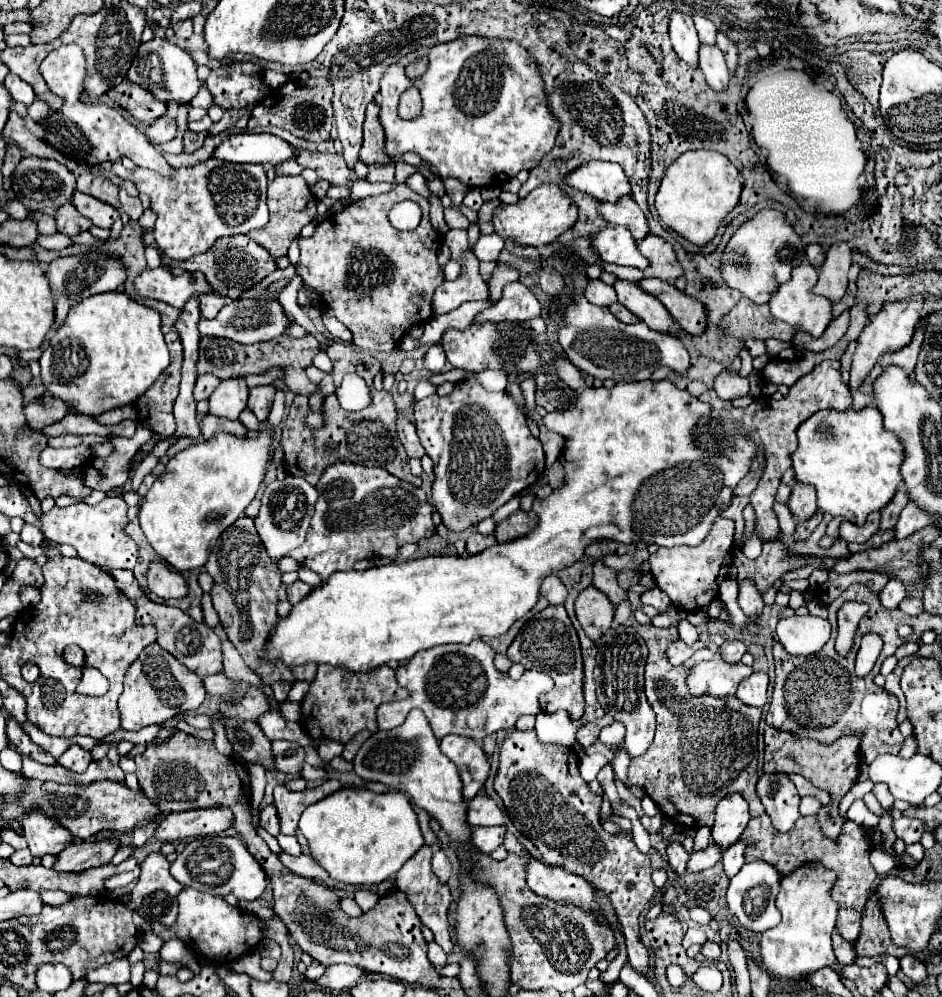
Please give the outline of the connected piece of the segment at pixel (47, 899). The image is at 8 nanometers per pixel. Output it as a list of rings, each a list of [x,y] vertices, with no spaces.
[[[43,890],[39,894],[41,894],[43,904],[63,904],[69,898],[69,894],[65,894],[61,890]]]

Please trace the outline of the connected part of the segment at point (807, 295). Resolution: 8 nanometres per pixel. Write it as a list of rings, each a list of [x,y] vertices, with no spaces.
[[[809,262],[793,268],[791,280],[781,284],[779,290],[769,300],[773,316],[777,316],[777,320],[793,324],[793,328],[797,328],[797,330],[805,330],[813,336],[821,336],[825,332],[825,328],[829,326],[829,322],[833,320],[833,314],[831,314],[833,304],[825,296],[819,296],[813,292],[815,284],[817,284],[817,268],[813,268]]]

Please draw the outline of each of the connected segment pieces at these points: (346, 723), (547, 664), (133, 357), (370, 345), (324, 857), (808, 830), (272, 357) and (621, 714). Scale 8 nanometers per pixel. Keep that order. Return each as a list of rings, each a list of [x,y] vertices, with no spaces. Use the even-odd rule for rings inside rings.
[[[319,664],[311,688],[301,702],[299,724],[303,732],[315,740],[329,738],[347,744],[361,730],[379,730],[375,722],[375,712],[379,704],[401,700],[405,696],[405,690],[395,682],[395,672],[387,664],[381,664],[379,668],[373,668],[369,672],[349,672],[347,668]]]
[[[547,606],[533,618],[525,622],[517,638],[507,650],[507,658],[513,664],[523,664],[527,670],[539,670],[553,678],[555,686],[539,696],[539,704],[543,712],[557,712],[567,710],[573,718],[573,722],[579,722],[579,718],[585,712],[585,696],[583,696],[583,658],[581,658],[581,646],[577,632],[565,612],[565,606]]]
[[[103,292],[81,300],[67,314],[63,326],[49,338],[39,360],[47,392],[61,396],[67,406],[85,416],[131,404],[169,366],[169,350],[155,308],[135,302],[125,292]]]
[[[395,184],[393,190],[385,194],[363,198],[357,204],[349,204],[341,212],[333,212],[321,224],[317,224],[317,230],[311,238],[301,238],[301,260],[297,266],[297,274],[307,286],[321,294],[325,304],[335,312],[337,320],[351,330],[355,346],[373,352],[391,352],[399,346],[401,338],[409,332],[413,322],[423,324],[433,316],[431,298],[435,288],[443,282],[443,272],[437,264],[437,248],[441,246],[441,242],[443,236],[429,222],[429,200],[419,196],[405,184]],[[401,200],[413,200],[423,210],[423,220],[415,230],[395,230],[387,220],[387,212],[391,210],[391,206]]]
[[[341,788],[333,792],[329,798],[311,804],[301,814],[299,830],[309,840],[311,856],[329,872],[333,880],[357,886],[377,886],[393,878],[401,870],[401,866],[425,844],[417,822],[417,814],[405,794],[401,792],[375,794],[367,788]]]
[[[761,814],[757,818],[751,818],[751,822],[747,824],[747,830],[743,832],[743,838],[751,840],[747,854],[745,854],[747,862],[765,860],[765,862],[773,864],[781,874],[793,872],[801,864],[809,864],[809,862],[821,862],[825,868],[835,870],[837,872],[837,884],[833,888],[833,898],[839,902],[837,930],[849,942],[855,942],[859,938],[861,914],[863,914],[865,902],[869,900],[873,882],[877,878],[877,872],[869,864],[869,852],[871,852],[871,846],[869,846],[869,840],[867,840],[869,828],[859,826],[855,822],[847,822],[843,832],[841,832],[841,840],[837,844],[833,844],[833,840],[821,836],[821,830],[817,828],[815,816],[801,816],[789,832],[781,834],[773,828],[769,816]]]
[[[287,334],[279,336],[277,340],[261,342],[261,344],[251,344],[243,346],[233,340],[217,340],[215,348],[217,352],[209,352],[211,338],[201,338],[199,342],[199,362],[197,362],[197,372],[199,374],[213,374],[221,380],[233,378],[233,376],[247,376],[247,374],[263,374],[271,366],[281,366],[285,368],[285,384],[295,392],[295,394],[315,394],[317,386],[307,378],[305,368],[311,364],[313,356],[319,352],[319,342],[315,336],[305,336],[303,340],[291,338]],[[219,344],[219,346],[217,346]]]
[[[623,624],[611,628],[605,636],[601,636],[597,648],[597,698],[601,700],[601,706],[605,706],[607,714],[625,724],[625,750],[629,752],[629,756],[641,756],[641,752],[645,752],[645,748],[649,748],[649,744],[653,742],[655,734],[655,712],[651,710],[643,688],[643,674],[647,662],[645,640],[635,632],[631,624]]]

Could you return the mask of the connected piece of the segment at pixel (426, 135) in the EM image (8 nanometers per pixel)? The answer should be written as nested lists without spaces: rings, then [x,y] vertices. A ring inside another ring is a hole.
[[[465,36],[453,42],[435,44],[431,48],[425,46],[409,52],[397,64],[391,64],[381,78],[381,124],[387,136],[385,148],[389,156],[413,150],[435,166],[441,178],[451,176],[473,188],[503,186],[509,178],[517,176],[517,172],[533,170],[555,146],[555,138],[561,128],[559,120],[551,114],[545,84],[535,58],[515,40],[483,36]],[[421,56],[429,58],[429,68],[421,78],[409,80],[405,76],[405,66]],[[413,84],[421,92],[423,110],[413,120],[401,120],[397,114],[399,96]]]

